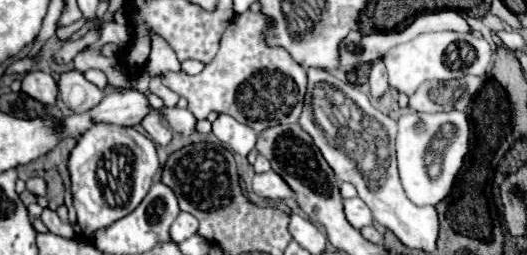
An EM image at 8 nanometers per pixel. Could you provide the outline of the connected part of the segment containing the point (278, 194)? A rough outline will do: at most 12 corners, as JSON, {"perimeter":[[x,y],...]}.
{"perimeter":[[273,170],[253,176],[253,192],[263,198],[293,198],[293,190]]}

